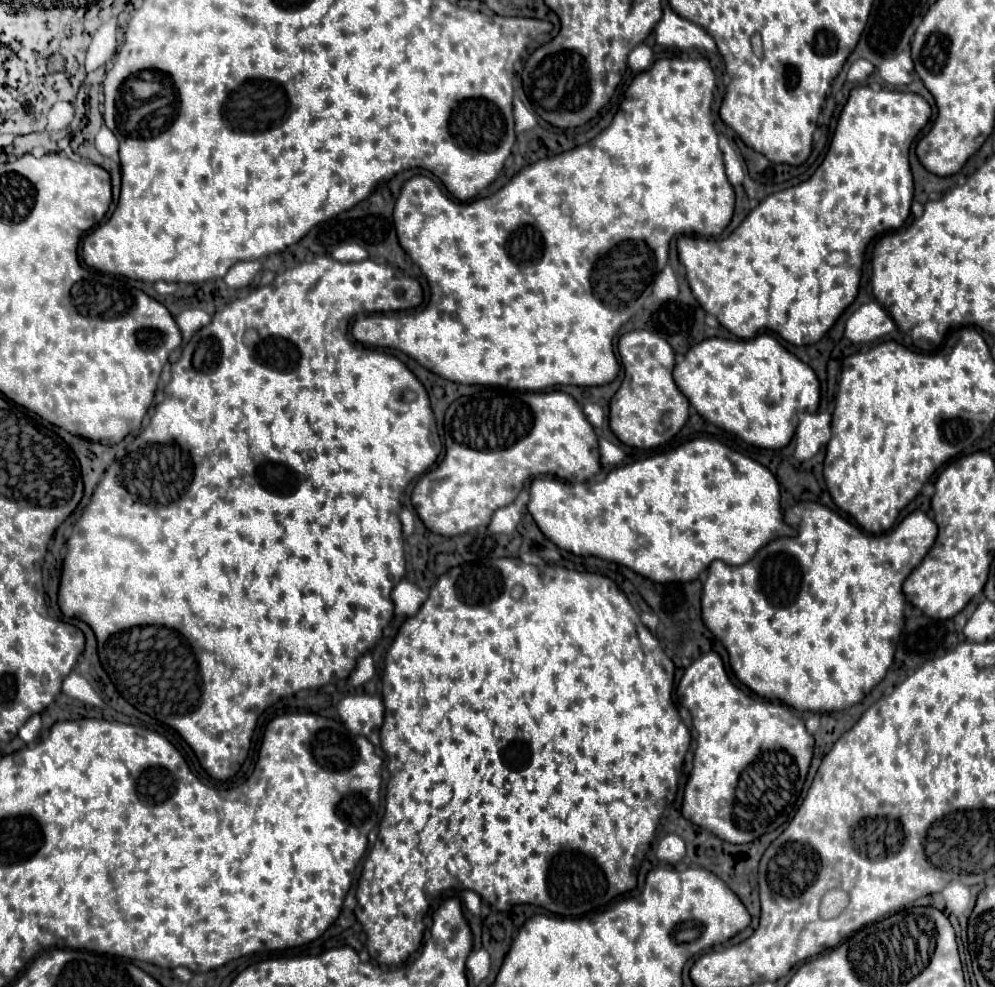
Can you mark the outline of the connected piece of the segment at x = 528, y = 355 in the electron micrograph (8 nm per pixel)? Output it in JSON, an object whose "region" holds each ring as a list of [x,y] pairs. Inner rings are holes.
{"region":[[[674,56],[657,59],[651,69],[635,75],[635,79],[625,91],[621,109],[615,113],[611,125],[603,129],[595,139],[571,151],[559,153],[555,157],[539,159],[537,163],[523,167],[505,187],[501,187],[491,197],[463,203],[447,197],[431,177],[419,175],[405,181],[405,185],[401,187],[401,195],[395,203],[393,221],[395,221],[397,237],[401,233],[401,247],[407,251],[413,263],[417,263],[421,273],[427,277],[427,280],[423,276],[418,277],[423,290],[425,307],[411,312],[391,312],[389,315],[373,313],[373,315],[358,316],[351,329],[355,341],[371,347],[399,349],[405,355],[413,357],[425,369],[433,371],[435,375],[463,385],[501,385],[498,387],[511,387],[521,391],[543,391],[553,385],[597,387],[613,381],[619,373],[619,363],[613,353],[613,335],[619,331],[619,327],[625,321],[633,317],[637,305],[635,301],[665,267],[669,255],[667,251],[669,241],[681,233],[717,237],[731,221],[735,193],[725,175],[723,153],[717,147],[717,133],[715,133],[711,110],[713,89],[715,89],[715,75],[706,58],[685,59],[685,57]],[[497,245],[501,245],[507,253],[497,253]]]}

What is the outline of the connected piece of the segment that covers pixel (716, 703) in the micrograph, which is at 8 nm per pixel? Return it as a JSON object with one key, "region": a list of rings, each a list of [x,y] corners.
{"region":[[[715,651],[701,655],[685,669],[677,685],[677,697],[681,705],[689,709],[693,727],[697,729],[693,771],[683,793],[683,817],[729,843],[751,843],[787,823],[797,811],[813,757],[813,737],[807,733],[803,719],[795,719],[795,715],[781,703],[745,695],[745,691],[729,681],[723,661]]]}

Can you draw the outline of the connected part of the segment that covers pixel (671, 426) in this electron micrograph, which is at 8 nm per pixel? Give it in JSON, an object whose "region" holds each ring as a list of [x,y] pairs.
{"region":[[[631,331],[619,337],[617,343],[619,357],[623,363],[623,383],[617,393],[611,397],[609,425],[617,439],[625,445],[639,449],[653,449],[665,445],[679,429],[685,425],[689,417],[689,401],[675,387],[673,381],[673,365],[675,355],[671,345],[651,331]]]}

